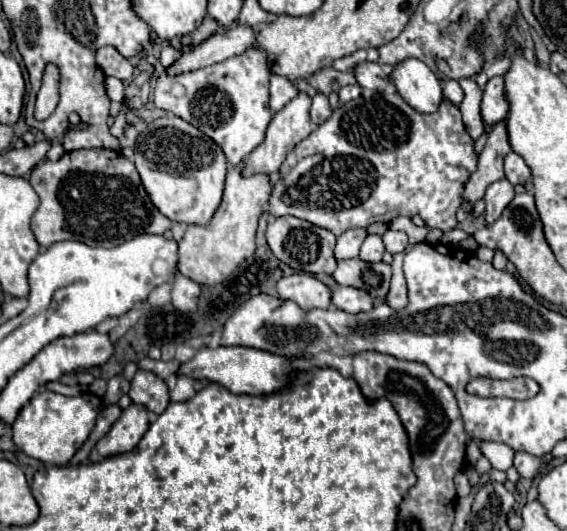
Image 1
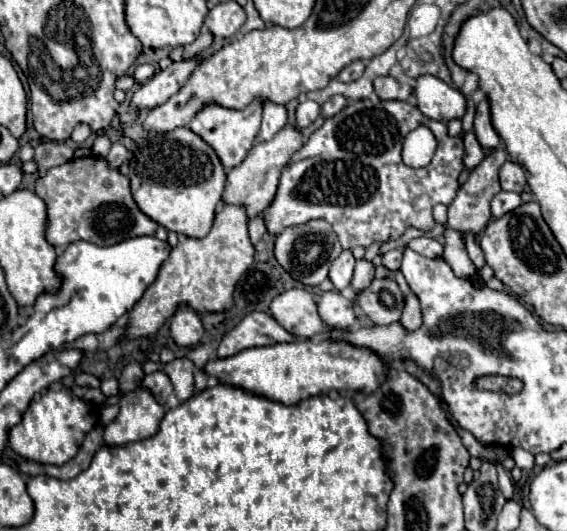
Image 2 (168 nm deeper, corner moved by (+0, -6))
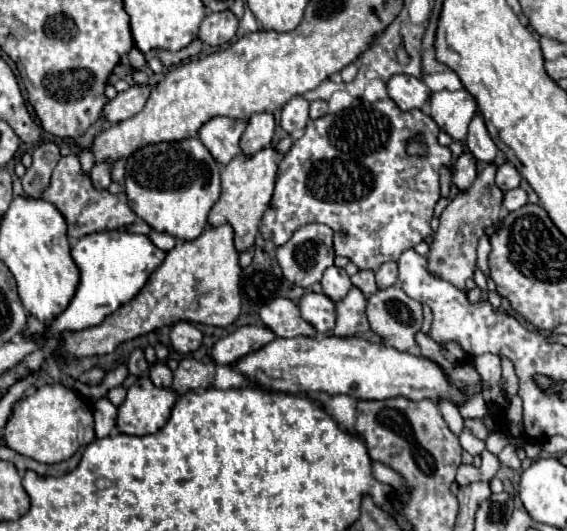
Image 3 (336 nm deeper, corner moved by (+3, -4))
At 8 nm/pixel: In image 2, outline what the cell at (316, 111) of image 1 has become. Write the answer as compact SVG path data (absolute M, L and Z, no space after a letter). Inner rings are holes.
M303 100L297 106L297 128L307 128L309 124L313 124L317 120L317 116L321 114L321 106L313 100Z

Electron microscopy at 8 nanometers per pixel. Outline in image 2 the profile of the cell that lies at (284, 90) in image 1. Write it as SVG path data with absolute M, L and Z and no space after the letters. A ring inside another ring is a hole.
M265 102L263 104L263 124L259 132L259 142L271 140L287 124L287 108L283 104Z

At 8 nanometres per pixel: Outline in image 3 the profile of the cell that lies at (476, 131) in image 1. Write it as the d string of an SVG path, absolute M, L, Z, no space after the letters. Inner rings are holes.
M464 152L452 170L452 184L458 188L458 192L462 192L462 190L468 190L472 186L474 178L476 178L474 158L470 152Z

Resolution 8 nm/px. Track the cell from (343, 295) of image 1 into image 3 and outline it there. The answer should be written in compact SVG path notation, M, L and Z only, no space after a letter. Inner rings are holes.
M308 292L298 302L300 314L306 322L310 322L318 332L328 332L334 328L336 322L336 304L324 296Z

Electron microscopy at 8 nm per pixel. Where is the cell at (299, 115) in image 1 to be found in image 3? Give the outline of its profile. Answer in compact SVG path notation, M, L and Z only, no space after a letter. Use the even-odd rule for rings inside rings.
M270 146L260 150L252 158L244 158L244 154L238 154L222 172L222 194L220 194L220 200L210 210L208 224L210 226L230 224L234 230L234 246L238 252L244 252L254 244L262 214L266 212L272 198L276 172L278 172L276 160L278 160L278 154Z

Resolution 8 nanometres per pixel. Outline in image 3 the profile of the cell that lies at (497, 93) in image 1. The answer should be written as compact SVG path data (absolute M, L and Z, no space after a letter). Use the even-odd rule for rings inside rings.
M476 114L474 120L470 122L466 144L468 144L470 152L474 154L474 158L480 160L480 162L488 162L490 164L496 158L496 154L498 154L498 148L492 142L492 138L490 138L480 114Z

